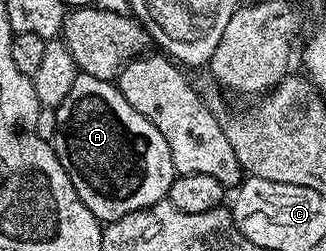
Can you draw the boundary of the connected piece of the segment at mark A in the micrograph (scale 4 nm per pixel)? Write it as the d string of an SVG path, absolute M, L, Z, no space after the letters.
M77 73L74 88L70 88L66 100L62 100L54 112L54 118L54 145L58 160L62 168L66 168L66 176L70 176L70 184L74 184L82 204L86 204L101 223L113 222L130 212L144 210L167 199L172 181L178 177L170 156L170 144L166 144L166 136L162 136L162 132L158 132L158 128L150 124L142 112L136 111L126 96L122 96L119 85Z

